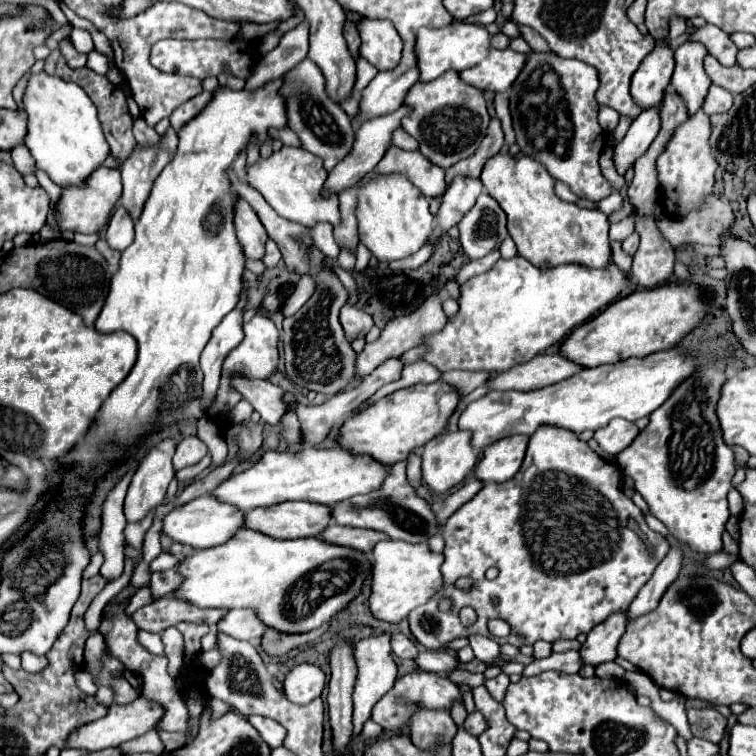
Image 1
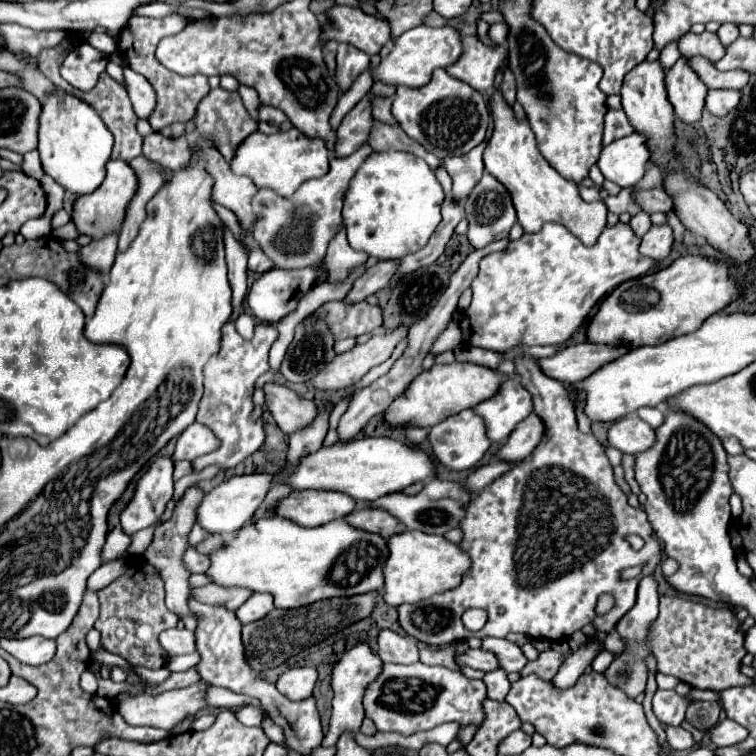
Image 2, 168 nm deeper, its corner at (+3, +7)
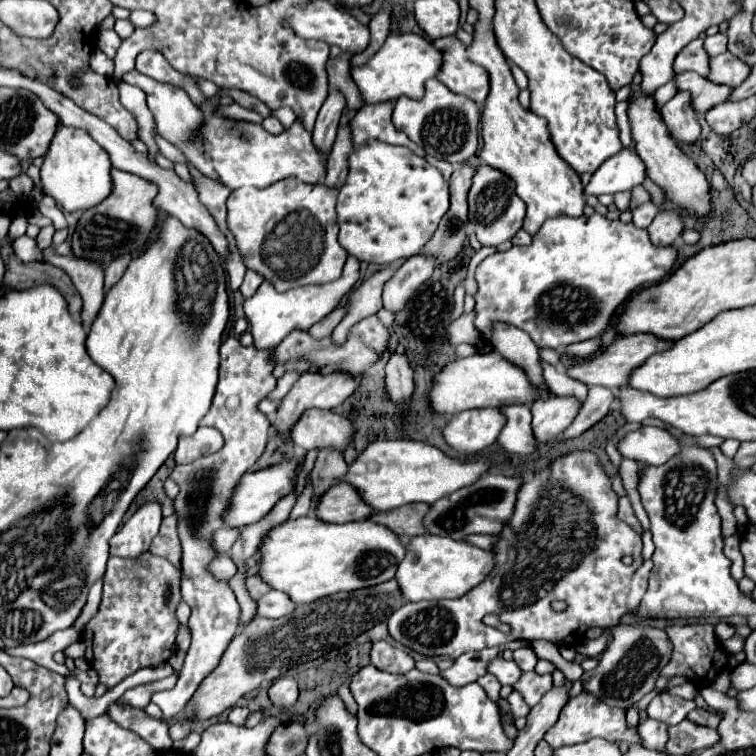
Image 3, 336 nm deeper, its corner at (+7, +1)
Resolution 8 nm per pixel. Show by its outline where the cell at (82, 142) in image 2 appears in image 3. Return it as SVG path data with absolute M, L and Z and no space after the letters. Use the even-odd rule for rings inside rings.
M58 125L48 153L44 155L44 163L40 167L40 177L44 185L44 193L54 197L56 203L66 211L86 211L92 205L98 205L112 191L110 179L110 157L104 147L96 145L92 137L84 129Z

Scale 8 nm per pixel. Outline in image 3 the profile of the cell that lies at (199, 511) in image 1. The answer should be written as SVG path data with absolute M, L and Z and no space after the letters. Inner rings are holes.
M292 457L284 463L266 467L262 471L246 473L238 481L238 485L228 501L228 507L222 513L222 523L226 527L240 529L240 527L246 527L250 523L256 523L258 517L264 517L264 513L268 513L268 509L272 509L272 505L276 505L276 501L280 501L280 497L284 497L284 493L288 493L288 489L292 489L292 473L296 471L296 465L300 461L304 461L304 457Z

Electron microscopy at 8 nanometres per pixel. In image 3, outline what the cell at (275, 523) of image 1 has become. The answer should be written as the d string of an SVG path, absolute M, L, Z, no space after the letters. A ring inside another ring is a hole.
M348 483L332 485L332 489L320 495L318 505L314 507L314 517L324 523L360 521L366 519L368 513L372 513L372 507L368 507Z

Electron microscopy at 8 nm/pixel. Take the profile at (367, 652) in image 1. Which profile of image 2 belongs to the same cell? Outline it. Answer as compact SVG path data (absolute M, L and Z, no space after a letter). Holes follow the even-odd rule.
M360 643L346 651L340 661L334 665L332 673L332 689L334 689L334 701L332 701L332 715L330 715L330 727L328 733L322 739L322 747L332 747L336 745L338 737L344 731L358 731L364 719L364 707L362 707L362 697L368 687L382 671L382 661L378 655L372 653L372 649L366 643Z

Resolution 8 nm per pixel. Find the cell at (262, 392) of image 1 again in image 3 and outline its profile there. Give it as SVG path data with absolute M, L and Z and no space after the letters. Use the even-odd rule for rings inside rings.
M306 409L290 431L292 443L304 451L324 447L346 449L354 427L346 417L338 413L324 409Z

